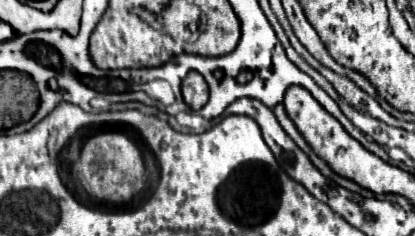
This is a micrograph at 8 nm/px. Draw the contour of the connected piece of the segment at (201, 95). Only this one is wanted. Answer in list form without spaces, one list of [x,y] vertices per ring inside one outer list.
[[[190,72],[182,80],[182,96],[190,110],[200,110],[208,102],[208,84],[198,72]]]

